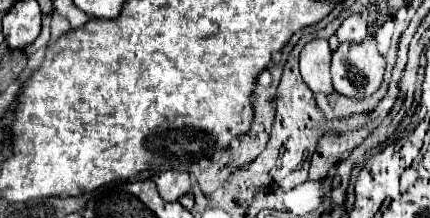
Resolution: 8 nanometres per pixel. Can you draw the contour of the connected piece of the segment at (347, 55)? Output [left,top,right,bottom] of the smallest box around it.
[332,37,384,99]

